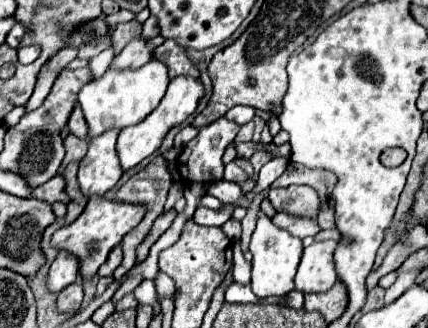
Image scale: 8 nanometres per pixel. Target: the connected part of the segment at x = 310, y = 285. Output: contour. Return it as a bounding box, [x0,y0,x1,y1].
[295,240,337,294]

